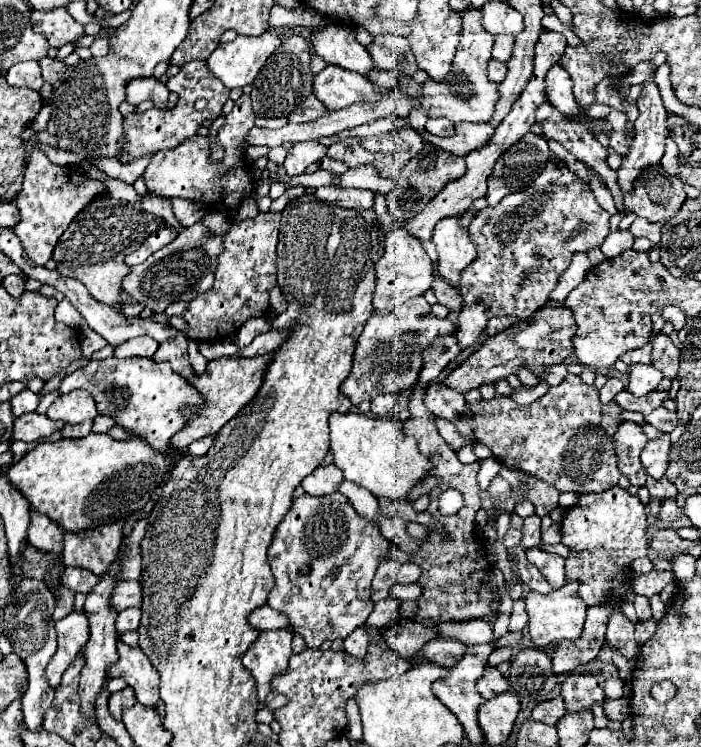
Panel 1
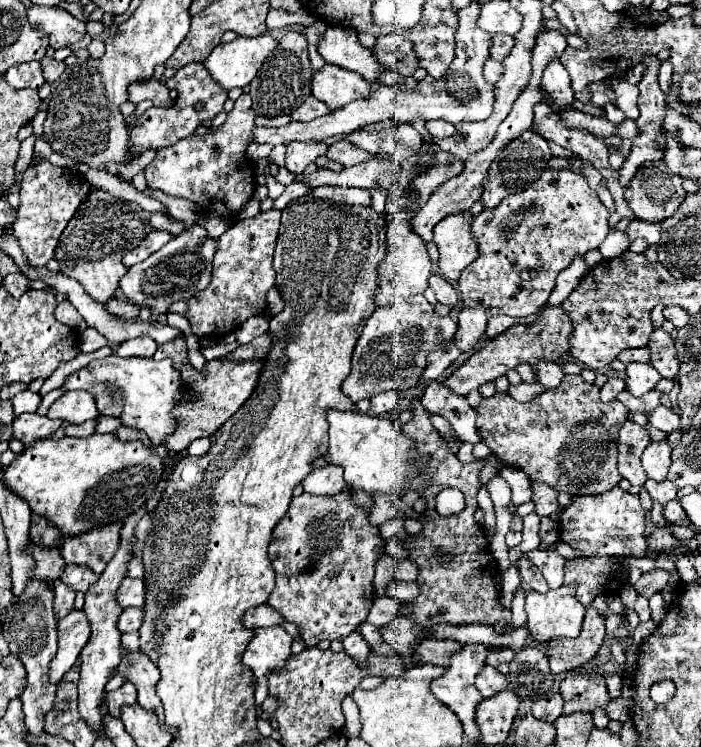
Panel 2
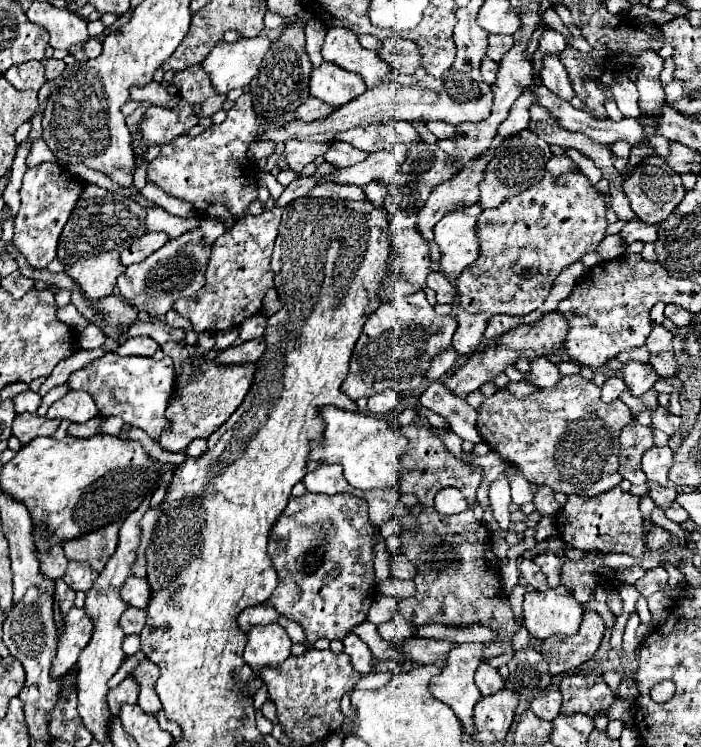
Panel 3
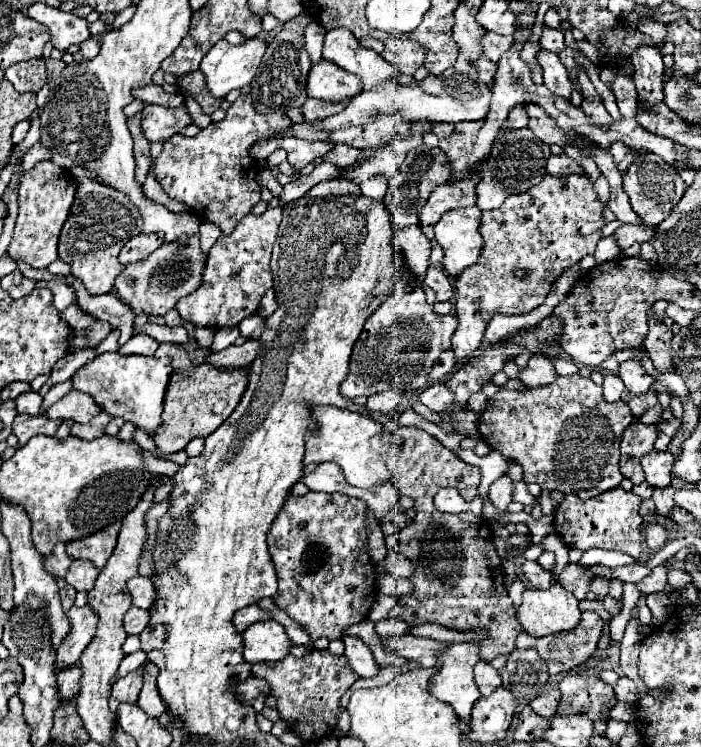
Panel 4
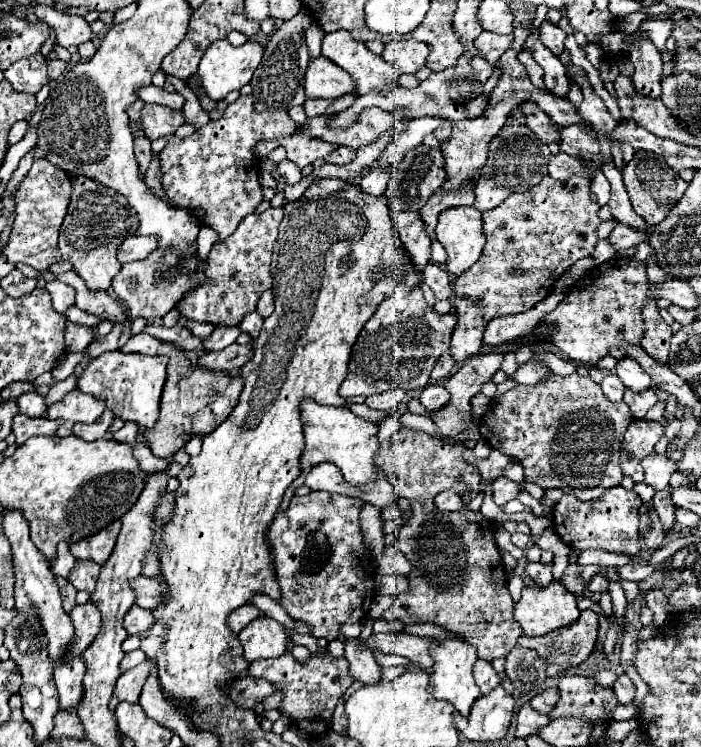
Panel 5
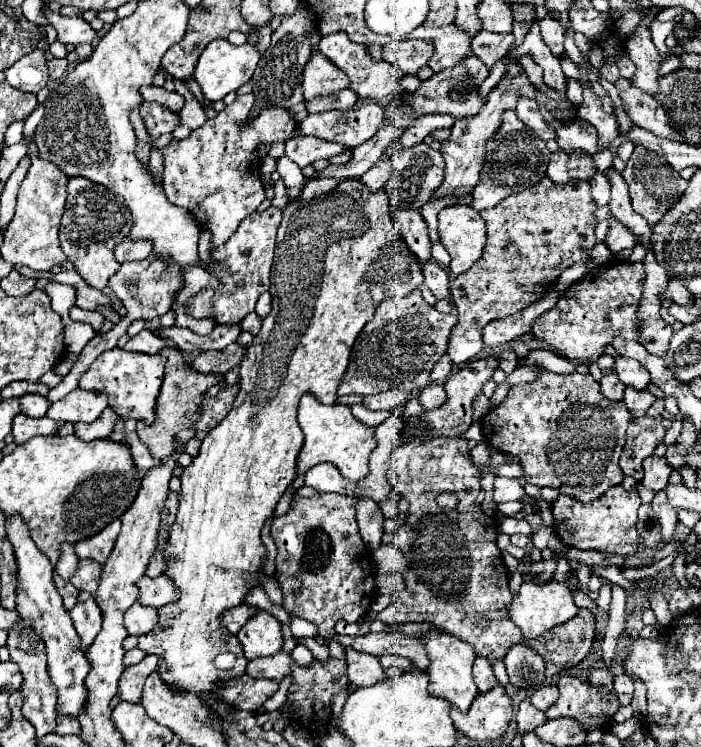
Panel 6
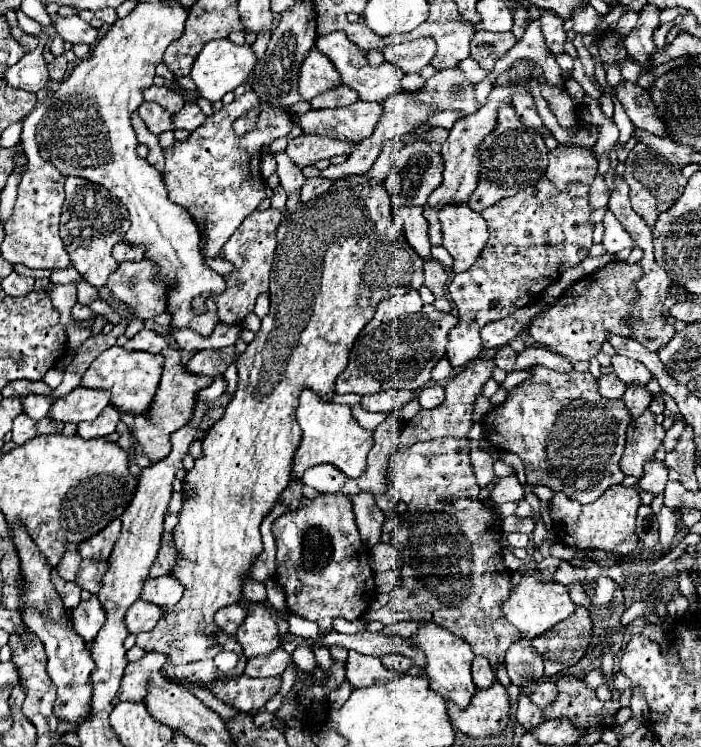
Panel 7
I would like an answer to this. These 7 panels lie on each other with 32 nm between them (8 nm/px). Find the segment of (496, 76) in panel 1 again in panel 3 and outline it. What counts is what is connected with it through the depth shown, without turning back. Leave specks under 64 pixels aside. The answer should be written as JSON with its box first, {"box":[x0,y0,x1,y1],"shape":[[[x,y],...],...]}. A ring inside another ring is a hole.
{"box":[482,58,500,84],"shape":[[[484,58],[484,62],[482,62],[482,78],[484,78],[486,84],[494,84],[496,82],[498,70],[500,70],[498,62],[494,62],[490,58]]]}

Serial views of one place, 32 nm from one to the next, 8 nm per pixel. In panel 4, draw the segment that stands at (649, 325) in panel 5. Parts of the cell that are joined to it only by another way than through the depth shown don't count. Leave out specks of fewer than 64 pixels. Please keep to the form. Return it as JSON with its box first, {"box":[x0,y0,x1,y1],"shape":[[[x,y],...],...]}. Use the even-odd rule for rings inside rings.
{"box":[644,310,674,372],"shape":[[[652,310],[648,312],[648,324],[650,324],[650,332],[648,332],[646,340],[644,340],[644,348],[648,350],[648,356],[650,356],[652,364],[656,366],[656,370],[672,372],[674,370],[672,348],[670,348],[672,332],[664,322],[654,318]]]}

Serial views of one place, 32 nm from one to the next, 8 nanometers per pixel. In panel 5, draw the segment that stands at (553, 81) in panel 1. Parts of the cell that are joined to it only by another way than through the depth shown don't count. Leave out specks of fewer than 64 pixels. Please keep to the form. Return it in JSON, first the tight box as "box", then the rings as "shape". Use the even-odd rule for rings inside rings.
{"box":[524,32,570,98],"shape":[[[532,32],[524,44],[524,48],[530,48],[534,52],[534,60],[544,68],[544,84],[546,88],[560,96],[560,98],[568,98],[570,92],[570,78],[566,74],[564,64],[558,60],[558,56],[554,56],[548,48],[542,46],[540,36],[536,32]]]}

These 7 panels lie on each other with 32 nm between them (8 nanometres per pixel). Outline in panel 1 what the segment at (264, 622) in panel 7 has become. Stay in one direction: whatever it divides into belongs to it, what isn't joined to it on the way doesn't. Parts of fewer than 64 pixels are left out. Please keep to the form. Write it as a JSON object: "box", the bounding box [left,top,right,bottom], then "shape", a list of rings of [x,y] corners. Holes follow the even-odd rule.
{"box":[242,630,292,702],"shape":[[[270,630],[260,632],[256,644],[244,654],[242,664],[252,672],[258,686],[258,700],[264,702],[270,694],[270,684],[276,676],[288,670],[288,660],[292,656],[292,632],[288,630]]]}

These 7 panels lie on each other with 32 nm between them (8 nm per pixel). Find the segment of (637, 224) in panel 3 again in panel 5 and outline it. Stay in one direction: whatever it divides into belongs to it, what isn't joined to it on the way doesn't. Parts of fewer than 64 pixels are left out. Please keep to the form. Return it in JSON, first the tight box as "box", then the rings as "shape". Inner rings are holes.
{"box":[610,224,650,250],"shape":[[[618,224],[610,234],[610,242],[616,250],[638,246],[640,242],[646,242],[648,238],[650,238],[650,232],[642,232],[632,226],[626,226],[626,224]]]}

